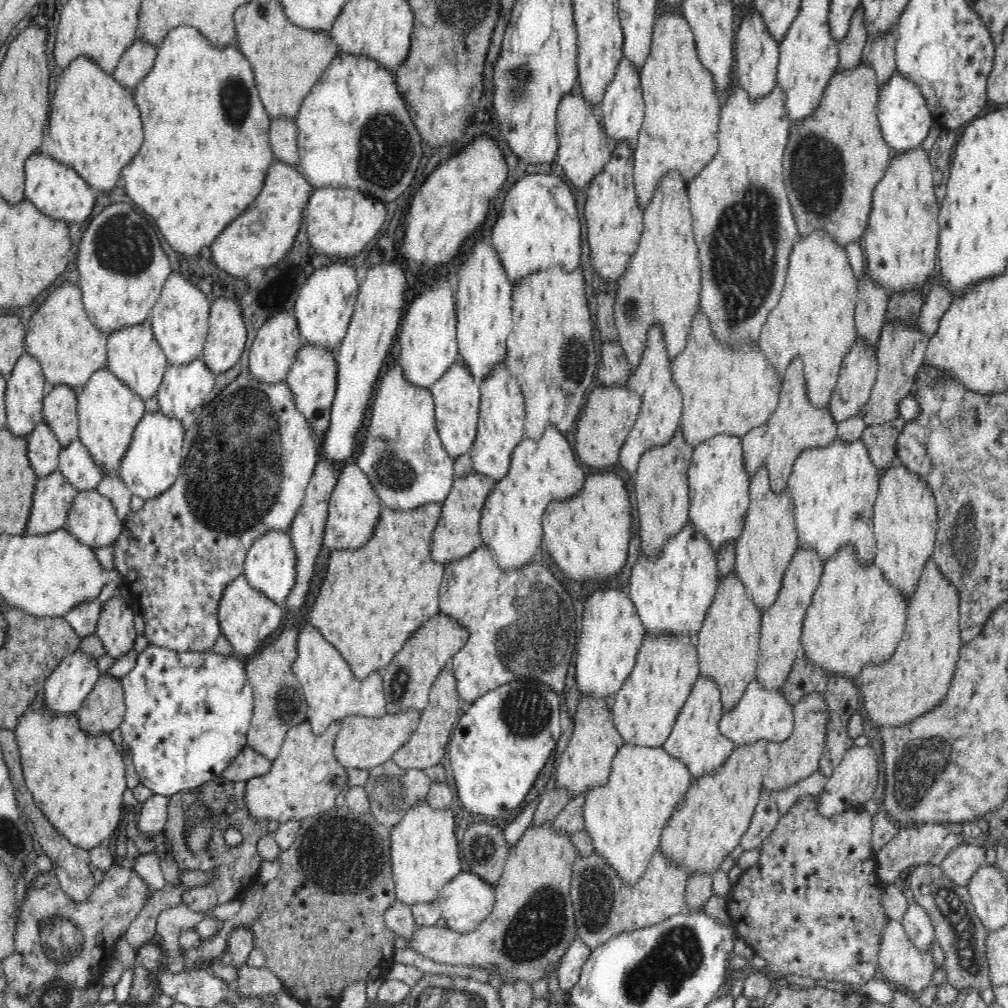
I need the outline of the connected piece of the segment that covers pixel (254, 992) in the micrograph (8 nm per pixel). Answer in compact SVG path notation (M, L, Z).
M266 965L262 967L249 967L247 971L244 968L237 969L238 978L235 981L234 985L236 985L236 991L238 991L238 995L240 997L255 997L262 996L264 994L276 994L281 990L285 990L282 981L274 976L274 973L271 970L268 970Z

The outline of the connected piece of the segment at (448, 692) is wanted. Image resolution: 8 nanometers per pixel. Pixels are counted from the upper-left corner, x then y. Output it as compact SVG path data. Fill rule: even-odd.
M450 665L442 668L432 685L428 704L421 712L421 719L419 720L418 726L412 732L410 740L398 748L394 752L393 761L400 768L417 768L418 770L424 770L431 766L436 766L442 762L446 749L448 748L450 734L452 728L459 719L460 709L458 706L458 691L457 684L450 669Z

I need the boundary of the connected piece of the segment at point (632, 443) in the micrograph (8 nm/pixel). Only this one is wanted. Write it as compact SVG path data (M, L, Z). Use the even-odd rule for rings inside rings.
M653 326L650 330L646 350L644 350L642 359L638 369L634 370L634 374L629 374L627 386L635 394L638 394L641 400L641 408L636 418L636 424L626 436L624 444L622 444L619 455L620 466L630 474L635 476L638 464L642 456L656 446L664 446L672 440L676 428L681 424L683 412L683 397L671 373L671 362L668 357L666 343L664 343L664 334L660 326Z

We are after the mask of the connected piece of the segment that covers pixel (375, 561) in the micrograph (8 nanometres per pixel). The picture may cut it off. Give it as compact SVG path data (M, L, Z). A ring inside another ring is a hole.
M438 503L408 511L382 506L374 534L364 546L331 550L326 577L310 612L310 623L334 648L340 650L358 680L364 680L370 672L381 672L386 668L406 644L410 634L439 612L439 590L445 565L432 560L431 542L441 510Z

